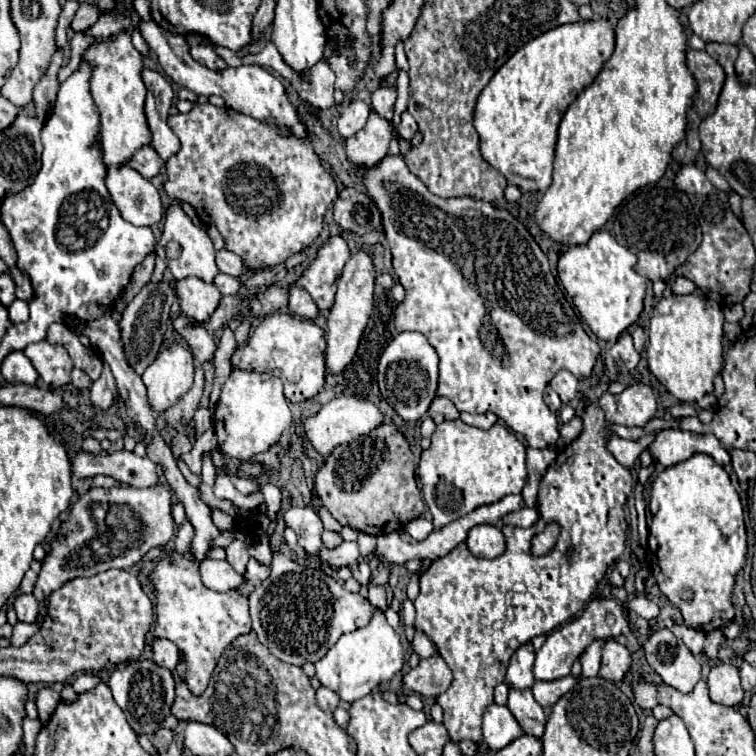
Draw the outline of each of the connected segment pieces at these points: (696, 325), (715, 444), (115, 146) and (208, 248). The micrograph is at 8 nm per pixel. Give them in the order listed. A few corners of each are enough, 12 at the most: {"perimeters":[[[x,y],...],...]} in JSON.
{"perimeters":[[[669,294],[649,324],[647,362],[681,402],[713,392],[723,310]],[[659,430],[649,454],[663,468],[693,454],[731,456],[713,434]],[[131,34],[85,52],[105,166],[149,144]],[[181,204],[165,210],[155,250],[179,242],[181,256],[167,260],[175,280],[197,276],[213,282],[215,248]]]}

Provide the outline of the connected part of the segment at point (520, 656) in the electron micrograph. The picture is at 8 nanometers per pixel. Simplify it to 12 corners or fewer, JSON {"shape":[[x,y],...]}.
{"shape":[[517,648],[507,670],[507,684],[531,688],[535,648]]}

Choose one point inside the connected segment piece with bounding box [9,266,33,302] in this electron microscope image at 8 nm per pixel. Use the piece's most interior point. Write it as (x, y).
(24, 289)

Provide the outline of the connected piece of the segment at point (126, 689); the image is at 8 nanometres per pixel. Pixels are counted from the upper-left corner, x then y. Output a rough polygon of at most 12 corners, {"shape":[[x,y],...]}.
{"shape":[[135,660],[109,688],[137,734],[155,734],[171,714],[173,672]]}

